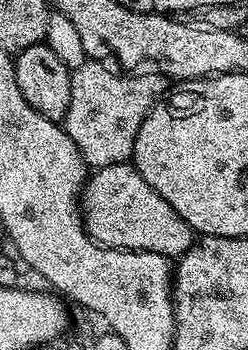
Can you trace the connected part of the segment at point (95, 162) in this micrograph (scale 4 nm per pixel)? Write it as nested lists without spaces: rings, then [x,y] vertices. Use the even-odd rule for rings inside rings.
[[[86,59],[79,68],[70,72],[71,103],[63,122],[65,134],[71,143],[75,143],[86,166],[93,171],[123,165],[132,158],[135,135],[139,135],[143,119],[147,119],[153,104],[167,92],[166,78],[160,72],[138,72],[136,75],[112,73],[105,64],[101,59]]]

